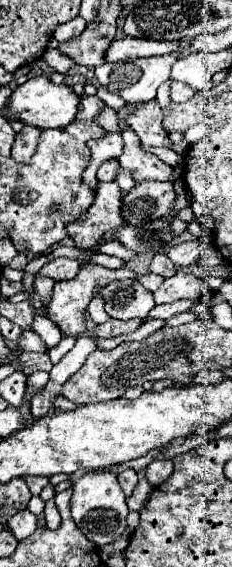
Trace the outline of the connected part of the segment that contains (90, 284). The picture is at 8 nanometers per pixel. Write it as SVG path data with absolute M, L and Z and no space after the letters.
M86 263L80 273L70 279L70 281L58 281L52 289L52 299L48 303L48 317L60 327L60 331L64 335L80 335L86 331L86 307L88 307L91 299L102 289L106 287L108 283L112 281L120 281L120 279L126 279L126 277L132 277L134 279L134 271L128 269L128 267L122 267L122 269L116 269L116 271L110 271L102 265L96 265L96 263Z

